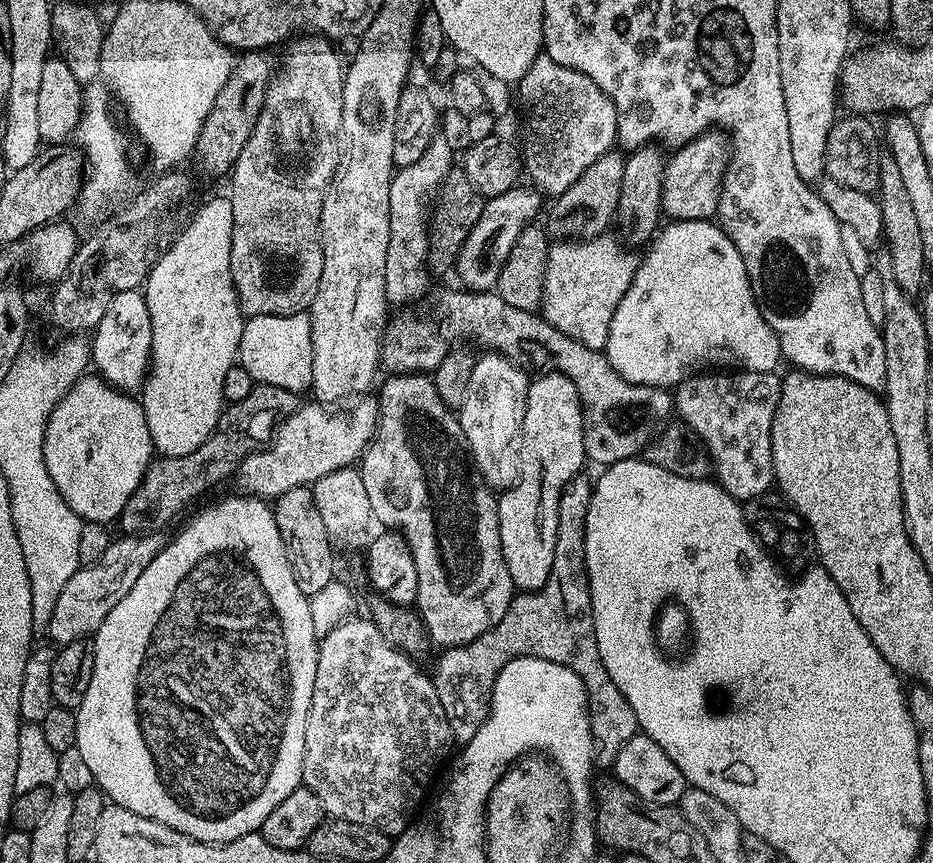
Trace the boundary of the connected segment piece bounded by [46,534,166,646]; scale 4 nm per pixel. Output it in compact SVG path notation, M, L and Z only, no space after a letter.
M160 534L149 536L126 536L121 535L120 540L113 539L108 545L106 554L93 564L85 564L80 567L66 582L66 587L62 590L62 595L58 597L58 602L54 605L54 614L50 614L50 622L46 629L46 635L53 640L51 643L56 646L63 646L91 637L102 626L106 614L130 594L130 586L142 578L142 570L164 547L166 540Z

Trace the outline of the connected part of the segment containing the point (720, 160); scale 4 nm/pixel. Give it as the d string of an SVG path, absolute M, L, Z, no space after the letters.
M709 130L667 157L660 206L669 221L712 220L717 215L720 187L730 159L730 141L723 131Z

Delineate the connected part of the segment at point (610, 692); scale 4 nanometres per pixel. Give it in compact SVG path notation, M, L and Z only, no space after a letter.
M572 476L560 495L554 562L544 587L534 592L513 595L506 614L502 614L499 622L486 630L486 634L457 648L445 647L436 665L430 668L432 685L434 690L438 690L438 702L442 702L446 722L450 722L450 734L457 745L468 744L470 738L474 738L478 726L488 717L492 687L502 666L519 656L558 662L582 678L592 714L594 748L600 751L602 763L611 765L626 742L637 735L636 714L610 674L606 674L606 666L602 666L598 642L594 638L594 618L586 570L586 510L590 506L594 484L586 476Z

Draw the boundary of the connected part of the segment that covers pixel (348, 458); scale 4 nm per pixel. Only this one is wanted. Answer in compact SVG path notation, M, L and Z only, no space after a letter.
M368 398L357 399L356 405L352 408L352 413L348 417L339 416L336 412L327 412L329 410L323 403L311 402L312 404L301 403L290 418L286 418L276 427L275 434L268 441L267 445L258 452L252 452L236 467L234 481L241 493L255 496L257 498L275 498L286 494L286 490L295 488L307 488L318 478L330 474L339 468L347 468L355 465L360 457L364 455L364 449L367 448L372 437L376 435L376 423L380 417L380 405L375 399L364 400Z

